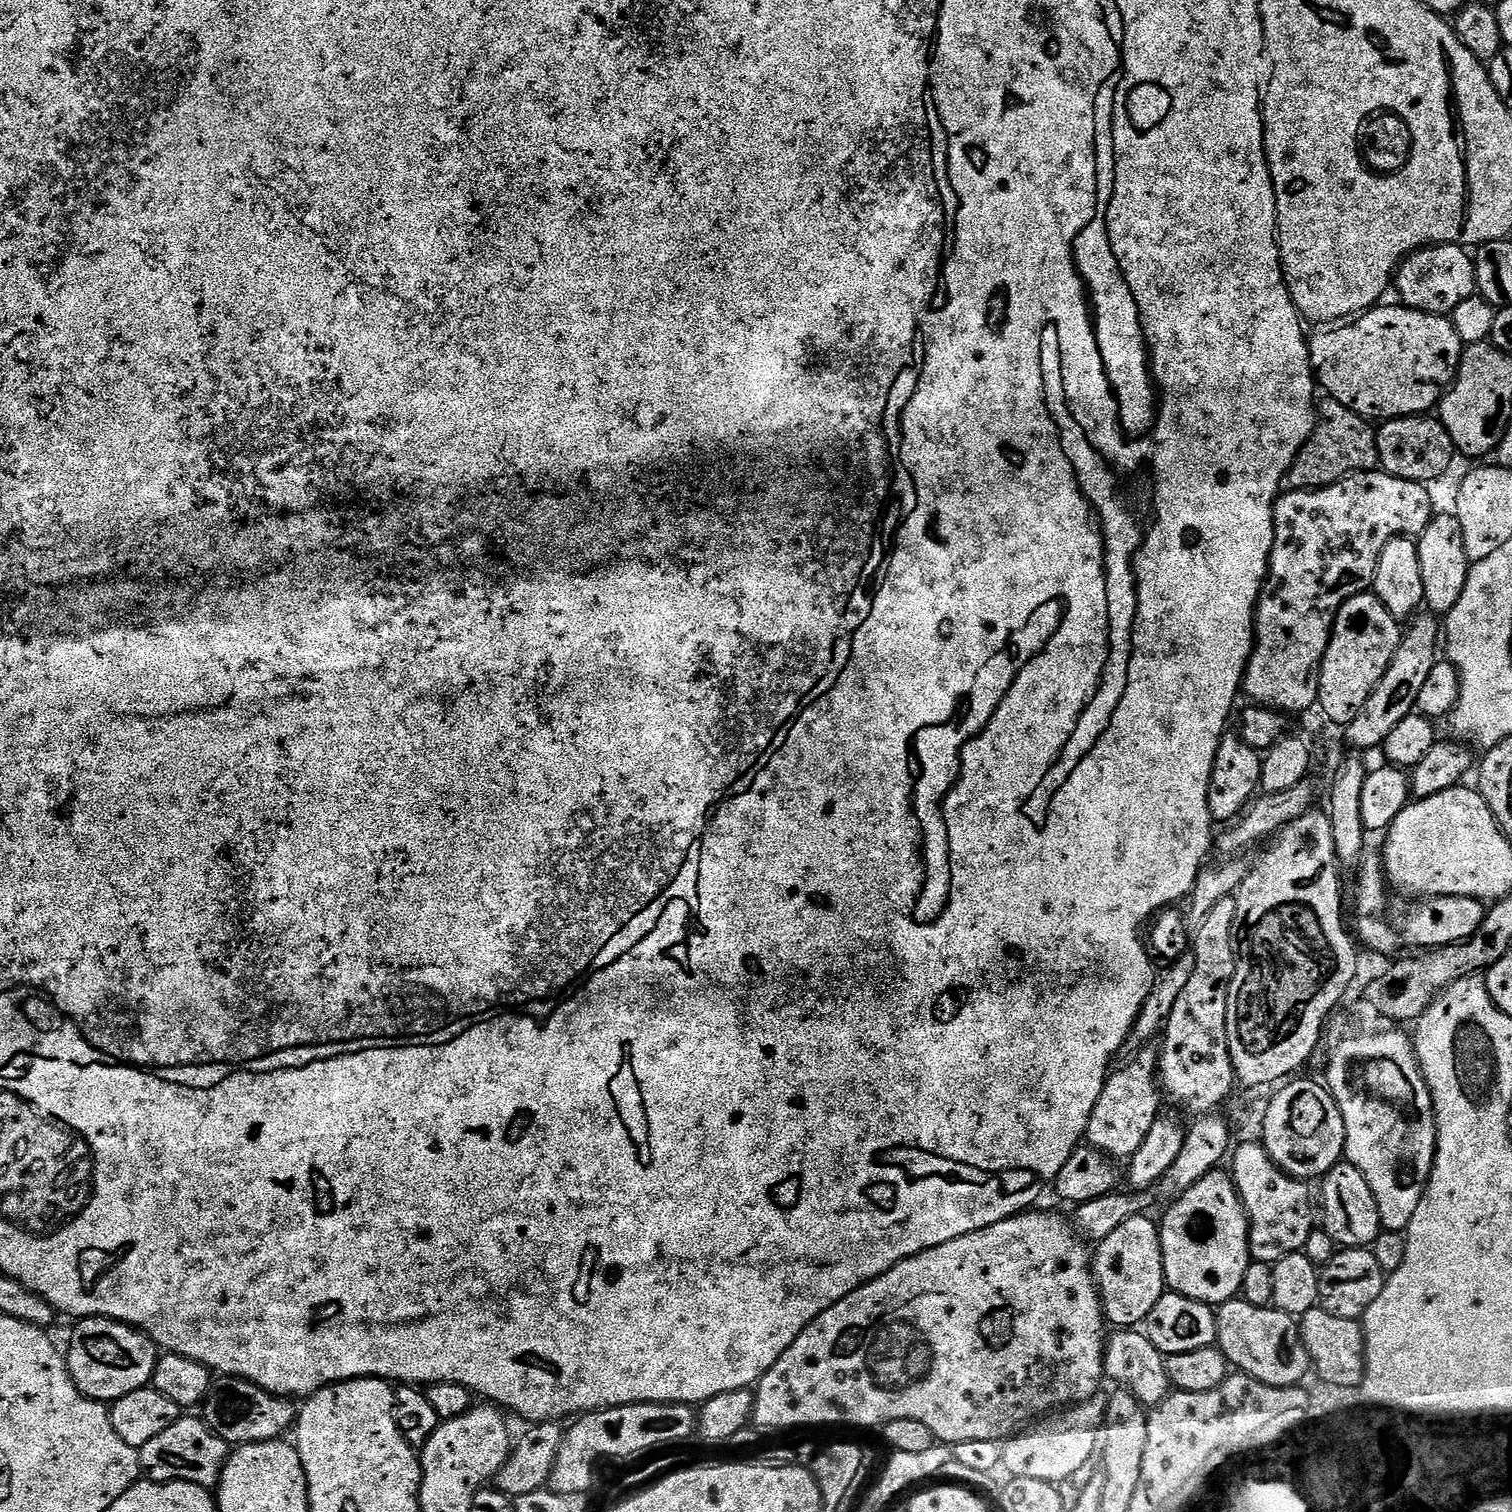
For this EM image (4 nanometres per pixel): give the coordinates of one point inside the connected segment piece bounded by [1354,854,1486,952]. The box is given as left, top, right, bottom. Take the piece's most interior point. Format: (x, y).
(1434, 922)

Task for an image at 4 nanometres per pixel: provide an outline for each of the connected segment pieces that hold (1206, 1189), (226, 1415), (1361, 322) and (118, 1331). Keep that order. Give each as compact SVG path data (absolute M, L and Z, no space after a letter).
M1227 1171L1207 1172L1201 1180L1194 1182L1181 1196L1167 1205L1168 1213L1158 1224L1160 1254L1164 1267L1164 1282L1179 1296L1197 1300L1209 1306L1219 1306L1240 1296L1240 1286L1250 1263L1246 1243L1246 1220L1234 1191L1231 1175Z
M225 1376L212 1381L207 1395L202 1401L202 1419L209 1430L230 1446L241 1444L261 1444L267 1440L279 1440L285 1434L284 1431L295 1425L298 1408L287 1396L273 1396L272 1393L262 1390L257 1384L251 1384L249 1380L239 1380L237 1376Z
M1373 306L1367 312L1355 317L1351 322L1345 323L1343 326L1336 326L1331 330L1321 331L1324 332L1321 336L1316 336L1313 340L1311 337L1308 349L1308 362L1311 365L1312 374L1319 391L1321 388L1330 399L1337 400L1342 406L1341 409L1354 412L1357 416L1362 416L1369 422L1383 422L1395 420L1401 416L1418 416L1431 413L1431 408L1433 411L1439 405L1440 397L1444 395L1446 389L1451 385L1456 375L1456 369L1460 367L1462 355L1460 339L1452 326L1451 319L1447 315L1432 315L1405 306L1397 306L1398 308L1384 307Z
M105 1316L81 1319L72 1332L72 1341L66 1348L68 1372L76 1389L90 1400L111 1402L134 1390L142 1390L152 1383L154 1366L158 1359L158 1345L130 1324L108 1320Z

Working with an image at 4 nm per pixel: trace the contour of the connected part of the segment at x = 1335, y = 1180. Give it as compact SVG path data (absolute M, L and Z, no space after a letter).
M1350 1163L1335 1164L1319 1181L1320 1208L1324 1211L1322 1230L1340 1248L1366 1248L1382 1236L1380 1215L1374 1196L1362 1174Z

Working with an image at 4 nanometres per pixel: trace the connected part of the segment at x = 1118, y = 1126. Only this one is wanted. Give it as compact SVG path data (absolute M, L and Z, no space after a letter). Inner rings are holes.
M1144 1046L1129 1064L1113 1071L1104 1081L1102 1094L1094 1102L1094 1110L1084 1127L1083 1139L1087 1147L1111 1158L1113 1161L1127 1161L1138 1146L1146 1140L1150 1126L1158 1119L1156 1110L1160 1106L1158 1089L1158 1052L1155 1047ZM1116 1072L1116 1073L1115 1073ZM1160 1099L1160 1100L1159 1100ZM1116 1159L1116 1160L1115 1160Z

